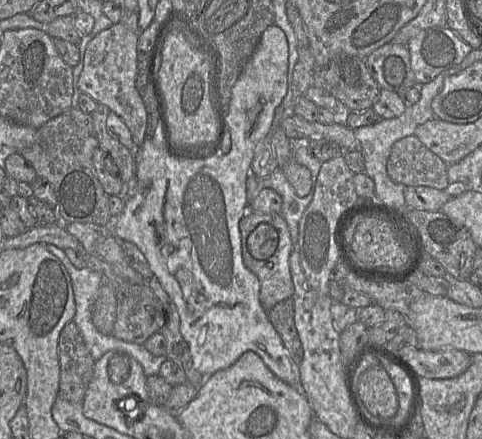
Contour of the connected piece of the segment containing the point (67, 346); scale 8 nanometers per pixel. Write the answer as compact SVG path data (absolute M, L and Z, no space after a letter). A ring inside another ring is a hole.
M73 321L67 323L62 329L58 351L60 362L58 396L72 403L82 404L96 361Z

